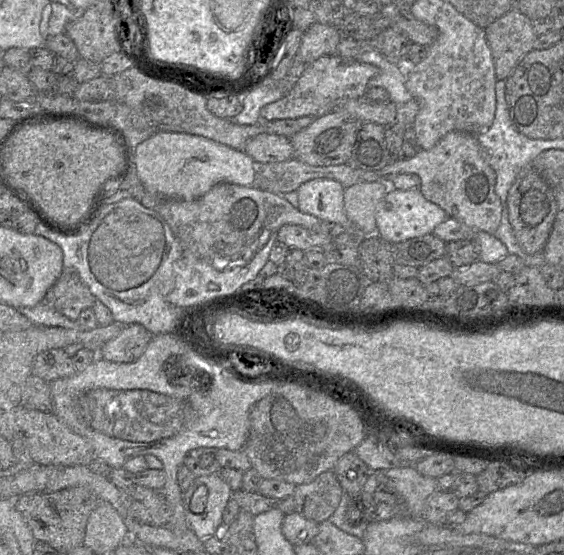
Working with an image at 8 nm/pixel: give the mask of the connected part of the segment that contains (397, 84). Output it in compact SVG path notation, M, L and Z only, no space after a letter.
M365 49L356 59L379 68L379 73L369 80L368 88L384 88L389 93L390 101L395 104L403 104L413 99L405 85L406 68L401 62L387 59L377 49Z

